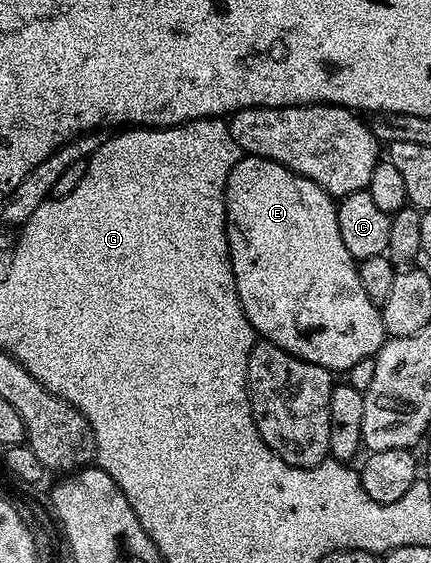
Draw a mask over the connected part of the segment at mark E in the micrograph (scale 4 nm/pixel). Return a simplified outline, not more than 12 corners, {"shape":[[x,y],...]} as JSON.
{"shape":[[243,155],[227,246],[262,340],[332,371],[374,357],[383,314],[337,205]]}

